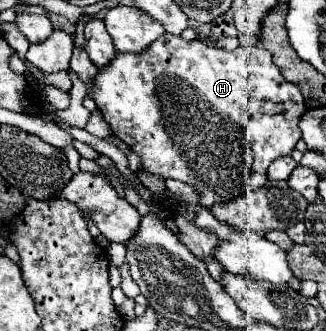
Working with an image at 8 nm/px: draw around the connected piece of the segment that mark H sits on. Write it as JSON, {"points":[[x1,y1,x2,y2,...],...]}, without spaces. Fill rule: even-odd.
{"points":[[164,33,158,41,154,41,148,47,148,53,140,53,140,55,132,55,132,53,118,53,116,59,112,61,112,65,108,65,108,69,100,69,96,79,94,79,94,89,88,91,88,95,96,101,100,113,104,115,106,123,110,125,112,133,124,141,140,159,142,159,142,169,146,173,164,177,164,179,178,179,184,181,188,185,194,187,194,191,200,197,200,205,204,207,212,207,216,203,228,203,244,193,256,191,260,187,266,185,266,169,268,165,276,159,276,157,284,157,290,155,296,149,296,143,300,139,300,129,298,129,298,121,304,115,304,99,302,93,296,85,288,83,282,75,280,69,274,65,270,51,260,49,260,47,238,47,236,51,224,51,224,49,208,49,200,39,196,41,184,41,182,37,172,37,170,33]]}

